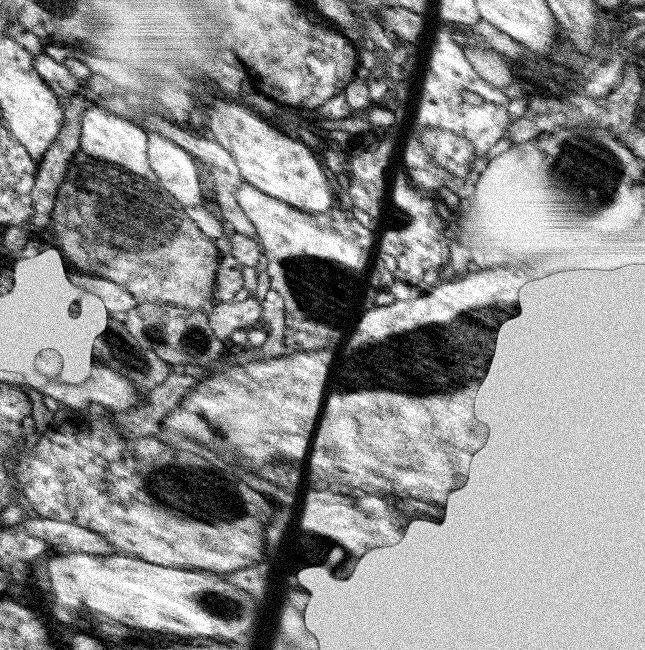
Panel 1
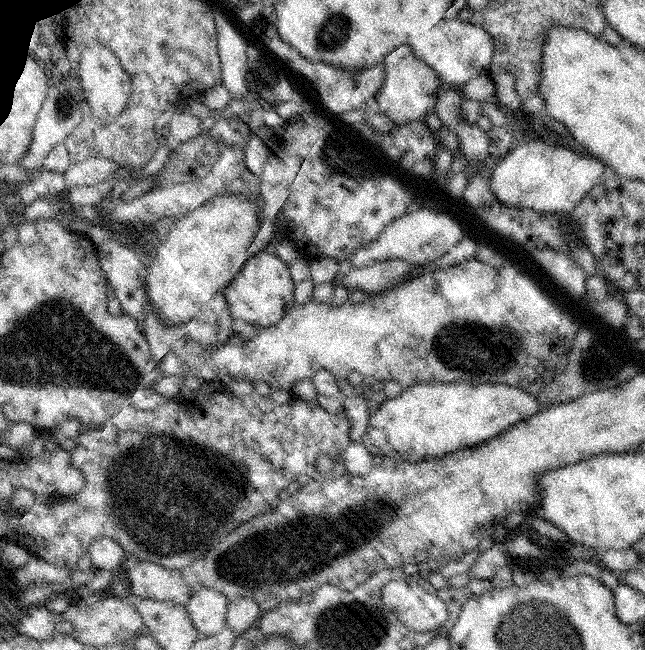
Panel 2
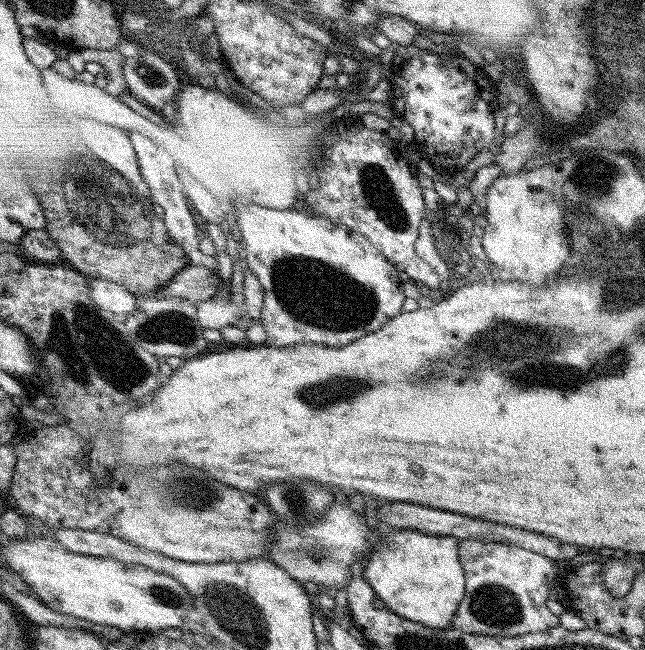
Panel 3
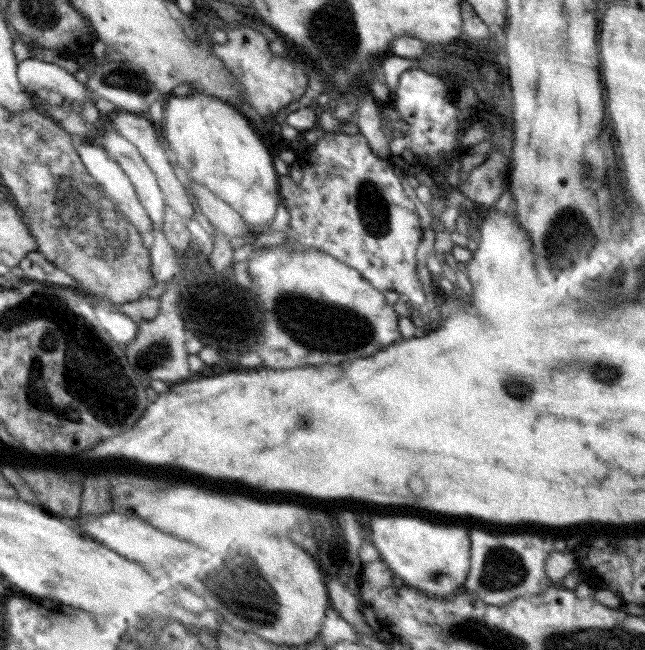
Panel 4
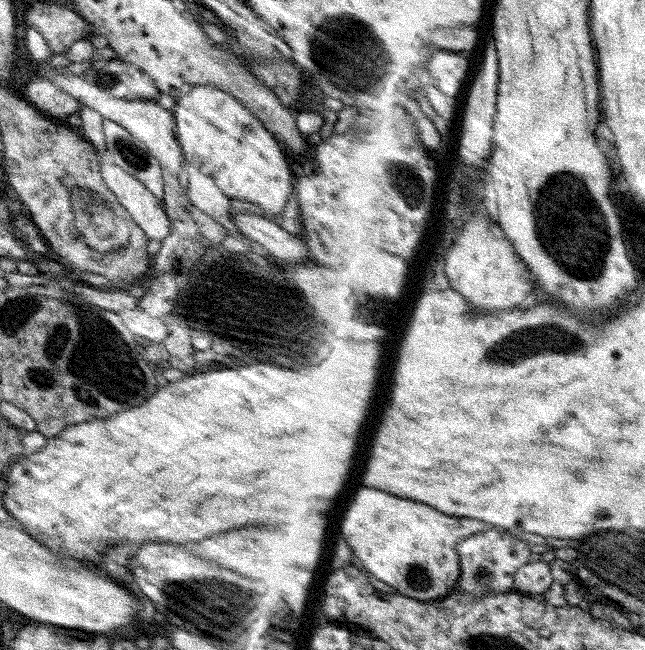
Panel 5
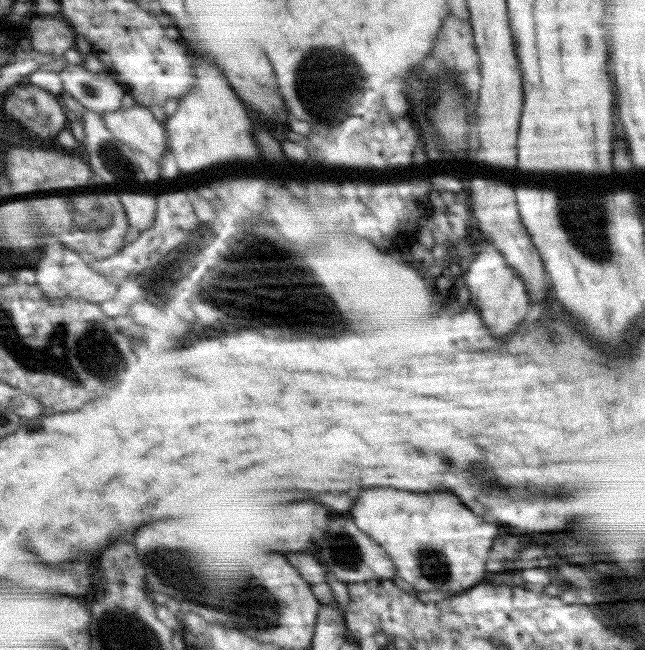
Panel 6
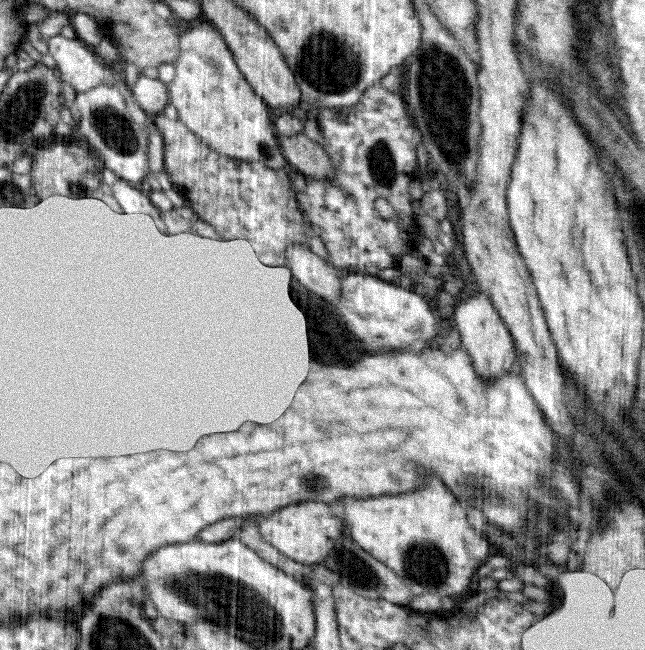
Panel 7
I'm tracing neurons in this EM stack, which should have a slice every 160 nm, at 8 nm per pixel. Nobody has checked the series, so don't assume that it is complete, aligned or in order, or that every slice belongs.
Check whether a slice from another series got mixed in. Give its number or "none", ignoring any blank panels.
2

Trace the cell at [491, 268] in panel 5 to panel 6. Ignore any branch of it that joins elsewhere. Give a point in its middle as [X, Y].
[501, 296]

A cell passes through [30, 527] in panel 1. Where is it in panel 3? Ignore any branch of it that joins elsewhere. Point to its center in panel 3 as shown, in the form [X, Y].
[257, 608]

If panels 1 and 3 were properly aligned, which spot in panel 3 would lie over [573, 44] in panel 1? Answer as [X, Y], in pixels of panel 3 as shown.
[585, 47]

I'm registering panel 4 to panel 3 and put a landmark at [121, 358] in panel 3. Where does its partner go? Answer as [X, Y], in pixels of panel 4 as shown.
[112, 385]

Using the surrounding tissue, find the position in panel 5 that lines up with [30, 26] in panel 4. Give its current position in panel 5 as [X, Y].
[40, 23]

